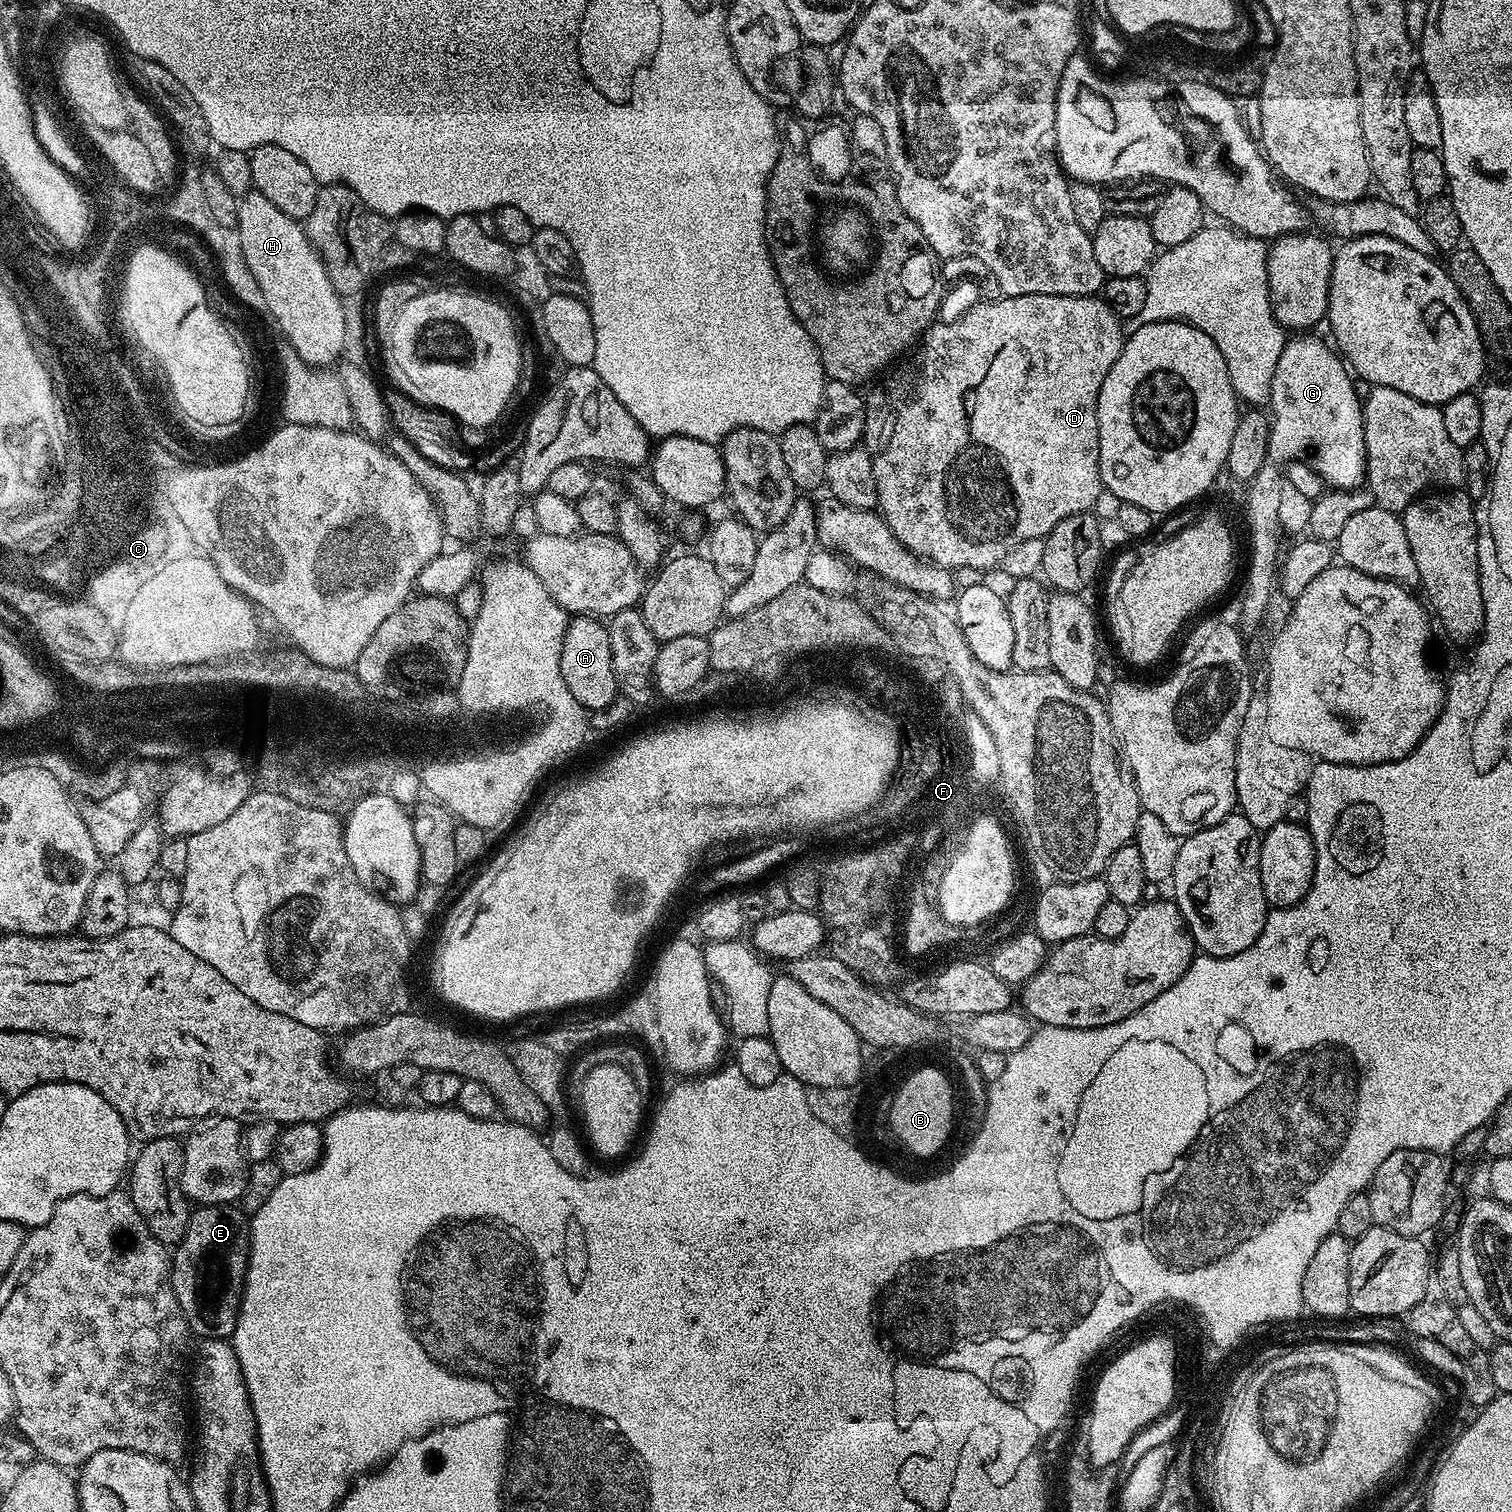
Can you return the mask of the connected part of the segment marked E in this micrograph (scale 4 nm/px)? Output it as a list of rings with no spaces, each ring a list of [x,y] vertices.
[[[206,1204],[197,1207],[188,1217],[186,1234],[182,1234],[170,1256],[172,1289],[178,1298],[178,1306],[188,1323],[193,1337],[204,1340],[228,1340],[238,1322],[240,1303],[244,1297],[244,1279],[248,1273],[250,1247],[250,1220],[239,1207],[231,1204]]]

